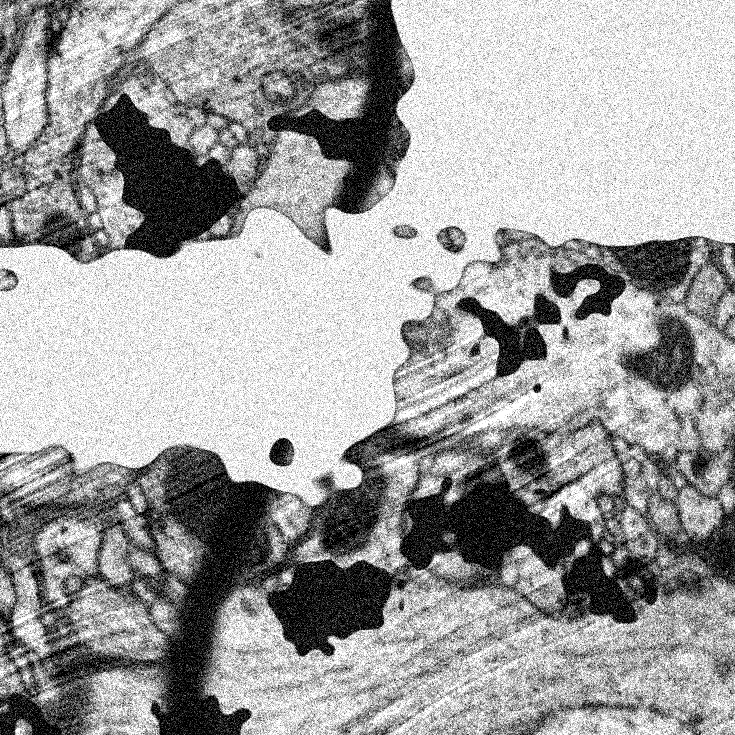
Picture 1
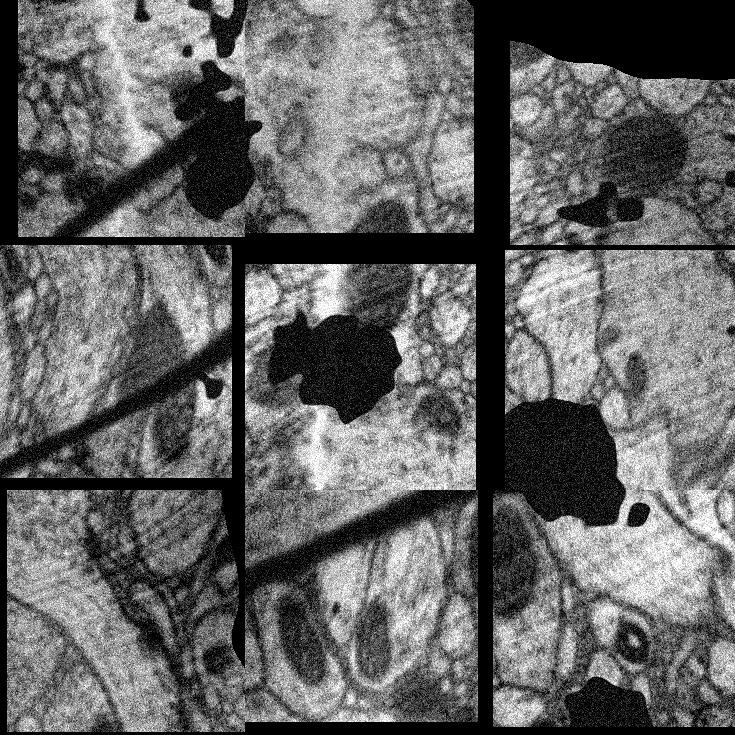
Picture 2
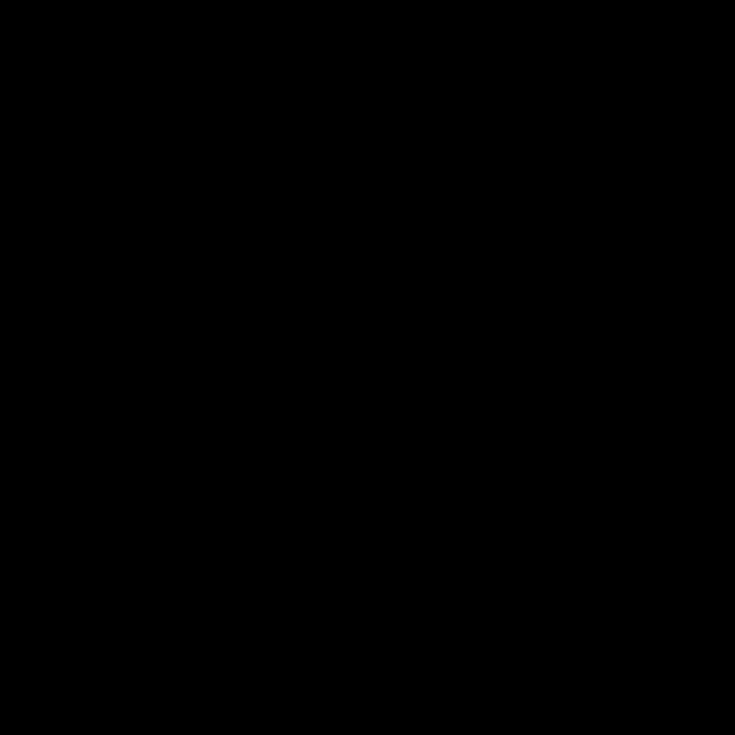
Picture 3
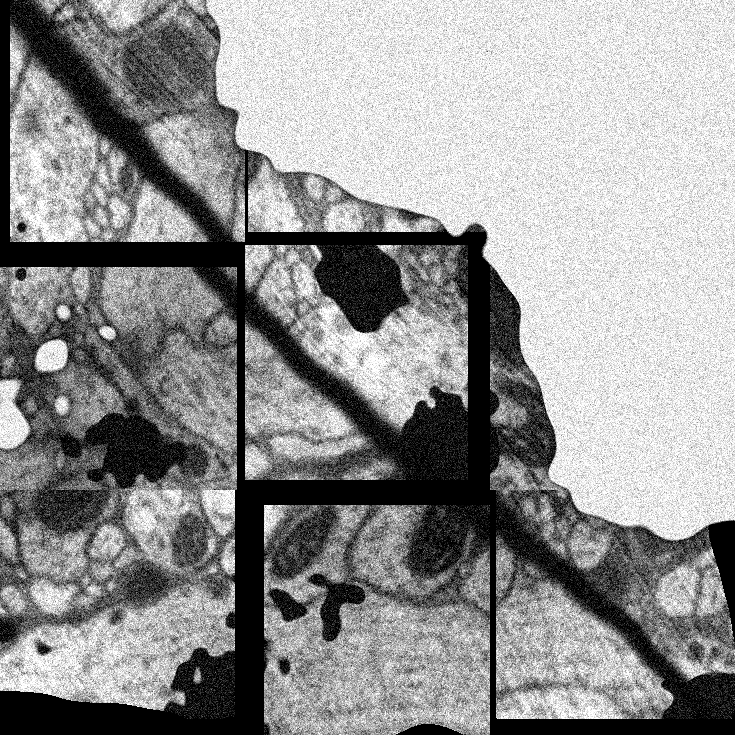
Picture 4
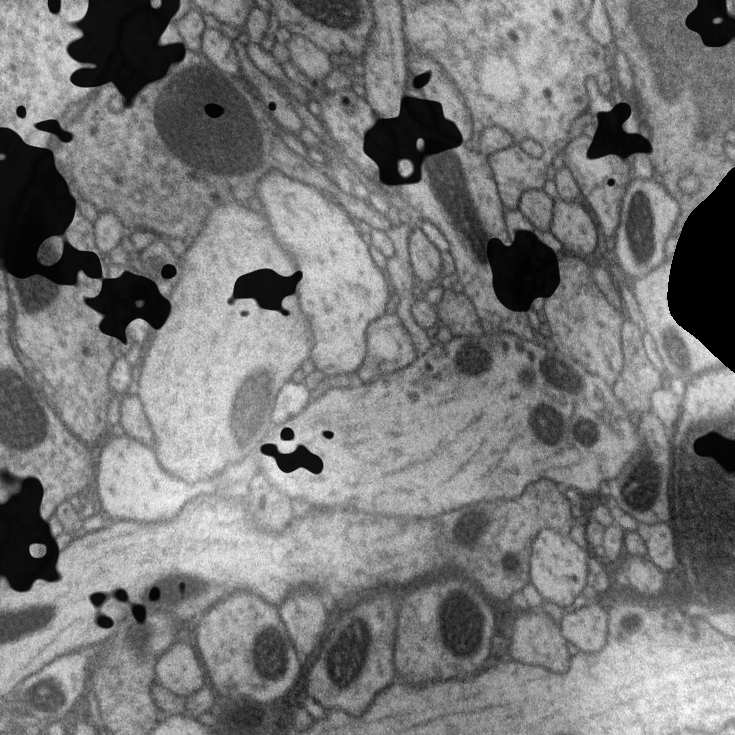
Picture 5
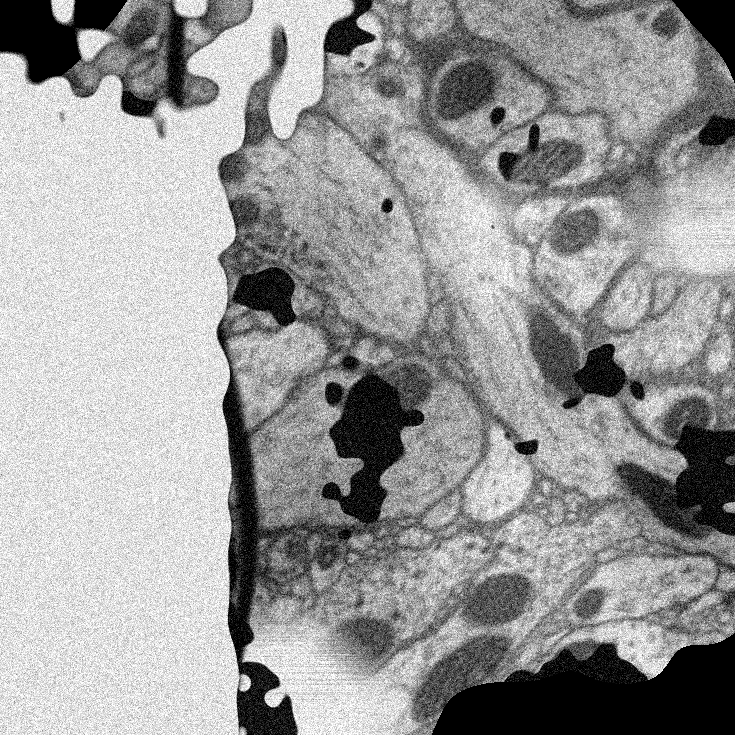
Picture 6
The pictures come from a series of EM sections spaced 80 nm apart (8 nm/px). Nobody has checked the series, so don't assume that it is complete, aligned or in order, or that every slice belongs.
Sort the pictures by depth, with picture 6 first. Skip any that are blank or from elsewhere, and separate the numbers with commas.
6, 5, 2, 4, 1

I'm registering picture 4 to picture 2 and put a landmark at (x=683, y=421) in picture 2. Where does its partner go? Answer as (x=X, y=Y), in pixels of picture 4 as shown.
(x=154, y=349)

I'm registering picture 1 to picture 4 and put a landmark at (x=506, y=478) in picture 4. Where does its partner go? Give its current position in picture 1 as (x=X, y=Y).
(x=629, y=404)

